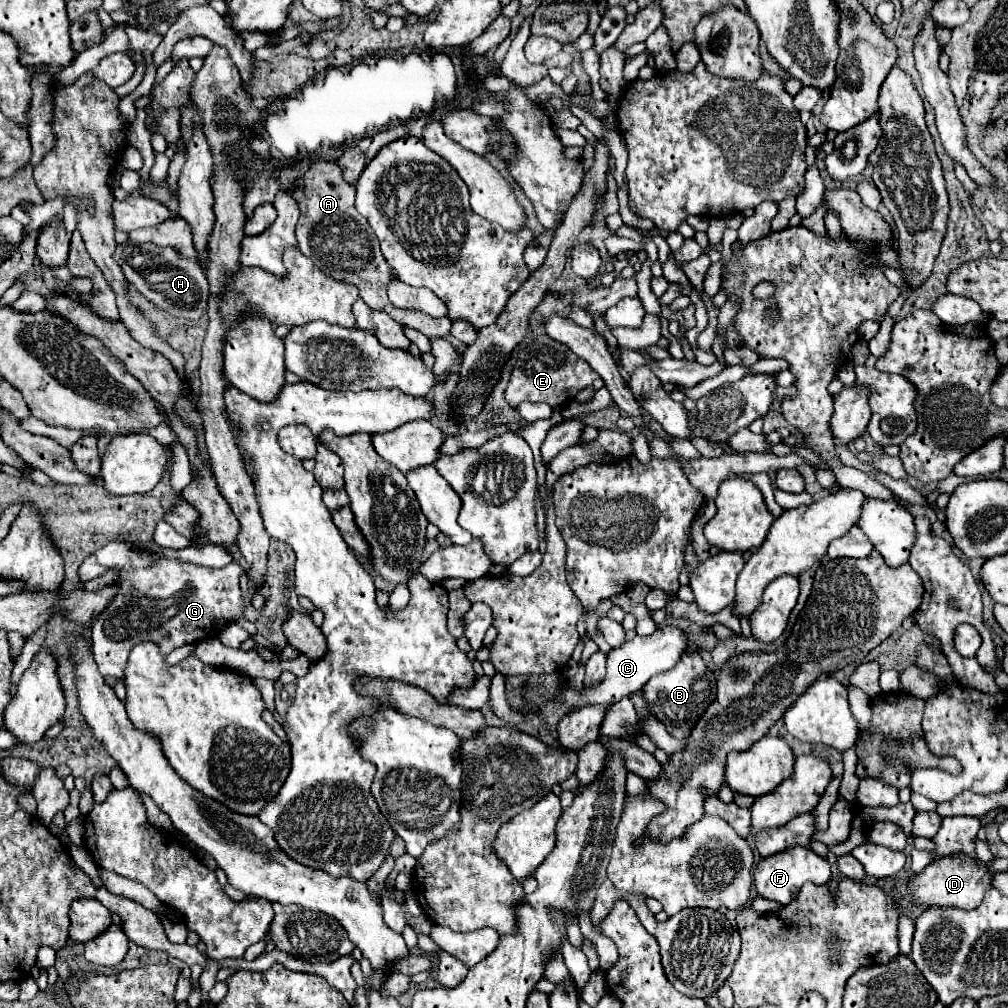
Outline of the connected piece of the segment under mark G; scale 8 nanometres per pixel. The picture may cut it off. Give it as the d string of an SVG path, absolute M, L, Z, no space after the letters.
M113 540L105 544L103 548L99 548L93 556L89 556L81 564L79 576L83 582L87 582L91 578L103 576L109 570L117 570L117 578L115 578L117 594L107 604L107 608L95 618L91 626L91 648L93 648L93 658L97 662L101 676L113 676L117 680L123 680L127 658L135 644L153 642L159 646L159 652L169 654L183 644L217 636L221 628L225 628L237 616L243 614L243 596L239 590L239 578L245 568L239 562L231 562L225 568L207 568L207 566L199 566L191 562L181 562L175 558L165 558L155 552L145 552L143 548L137 548L131 542Z

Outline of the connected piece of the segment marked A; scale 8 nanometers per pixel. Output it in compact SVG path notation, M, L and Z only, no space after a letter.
M335 162L327 166L311 166L293 186L293 196L299 204L301 216L297 222L299 250L309 256L327 276L333 280L349 282L359 288L361 300L377 310L389 314L395 322L415 328L425 336L447 338L453 322L445 318L433 318L421 310L395 308L387 298L387 284L391 280L391 266L381 254L379 240L373 236L367 220L355 210L355 188L343 180L341 168Z

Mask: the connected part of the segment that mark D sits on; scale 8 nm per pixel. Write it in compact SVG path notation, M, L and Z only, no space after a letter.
M953 854L953 856L937 858L921 874L917 874L911 882L909 892L915 894L915 898L921 904L927 904L927 906L937 904L937 906L959 906L959 908L971 910L971 908L977 908L977 904L983 902L985 892L993 888L993 876L995 872L989 870L989 864L981 862L979 858Z

